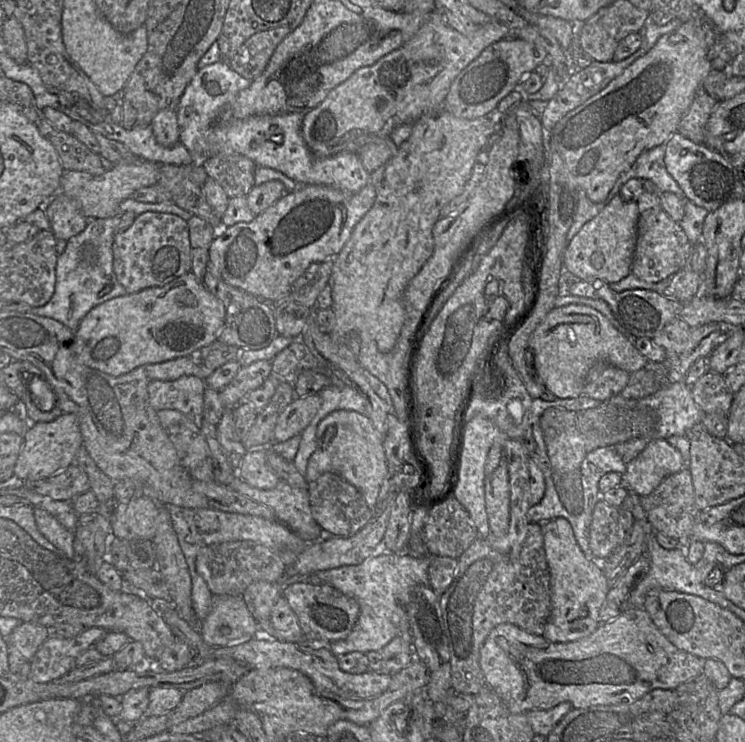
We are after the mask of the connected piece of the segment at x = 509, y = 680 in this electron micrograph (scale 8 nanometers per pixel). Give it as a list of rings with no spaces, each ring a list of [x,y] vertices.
[[[628,608],[615,619],[600,624],[598,628],[589,636],[582,639],[567,642],[553,643],[543,636],[528,633],[514,624],[503,623],[497,625],[489,633],[480,649],[479,663],[485,678],[485,684],[493,689],[508,709],[513,714],[526,713],[530,710],[547,710],[555,707],[561,702],[570,702],[574,708],[588,708],[595,705],[614,705],[620,703],[632,703],[654,689],[674,689],[679,685],[703,674],[705,659],[701,659],[693,654],[677,649],[655,626],[649,614],[644,608]]]

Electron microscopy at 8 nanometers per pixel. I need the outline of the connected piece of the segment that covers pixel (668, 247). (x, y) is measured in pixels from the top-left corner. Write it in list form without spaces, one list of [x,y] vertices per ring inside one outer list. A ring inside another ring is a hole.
[[[663,209],[645,211],[638,220],[638,236],[633,255],[632,273],[639,279],[656,283],[689,266],[693,244],[688,240],[680,224]]]

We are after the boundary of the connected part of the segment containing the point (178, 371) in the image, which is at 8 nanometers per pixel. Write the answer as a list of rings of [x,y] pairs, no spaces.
[[[276,335],[271,343],[259,350],[250,350],[245,348],[240,348],[237,346],[231,346],[219,341],[215,341],[208,346],[200,348],[191,354],[176,359],[145,365],[146,375],[151,380],[161,380],[161,381],[173,381],[182,376],[196,376],[200,379],[206,381],[206,379],[219,367],[230,361],[238,362],[242,367],[248,366],[253,362],[260,360],[272,361],[274,357],[289,346],[295,339],[292,337],[285,337],[282,335]]]

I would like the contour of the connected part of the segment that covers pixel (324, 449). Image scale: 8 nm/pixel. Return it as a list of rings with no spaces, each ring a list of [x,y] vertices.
[[[351,410],[334,411],[330,414],[328,414],[325,418],[323,418],[320,421],[320,423],[318,424],[317,432],[316,432],[316,441],[317,441],[317,447],[316,447],[316,450],[314,451],[314,453],[309,458],[308,465],[307,465],[307,471],[305,474],[305,479],[307,480],[307,482],[309,483],[309,482],[316,480],[321,474],[323,474],[325,472],[334,472],[334,473],[339,474],[345,480],[347,480],[352,485],[354,485],[362,493],[368,507],[372,511],[372,516],[373,516],[373,510],[376,508],[377,497],[379,495],[381,484],[387,474],[388,468],[387,468],[385,450],[384,450],[384,446],[383,446],[383,436],[376,430],[372,421],[370,420],[370,418],[368,416],[365,416],[363,414],[360,414],[358,412],[351,411]]]

